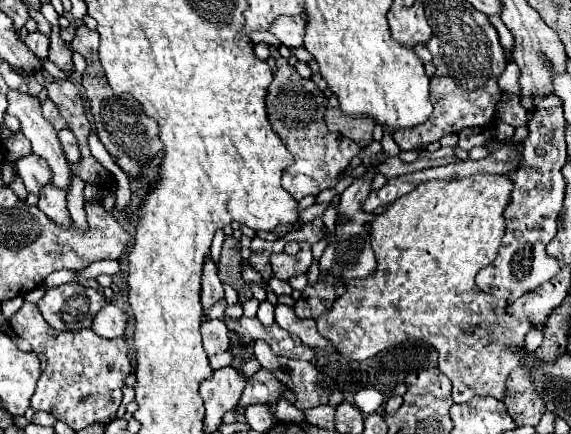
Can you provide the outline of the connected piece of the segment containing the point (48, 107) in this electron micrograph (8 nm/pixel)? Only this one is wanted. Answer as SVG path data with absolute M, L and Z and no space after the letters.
M48 99L48 101L44 101L42 103L42 115L54 125L54 129L56 131L62 131L62 129L66 129L68 125L66 125L66 121L64 121L64 117L60 115L60 111L56 109L56 105Z

